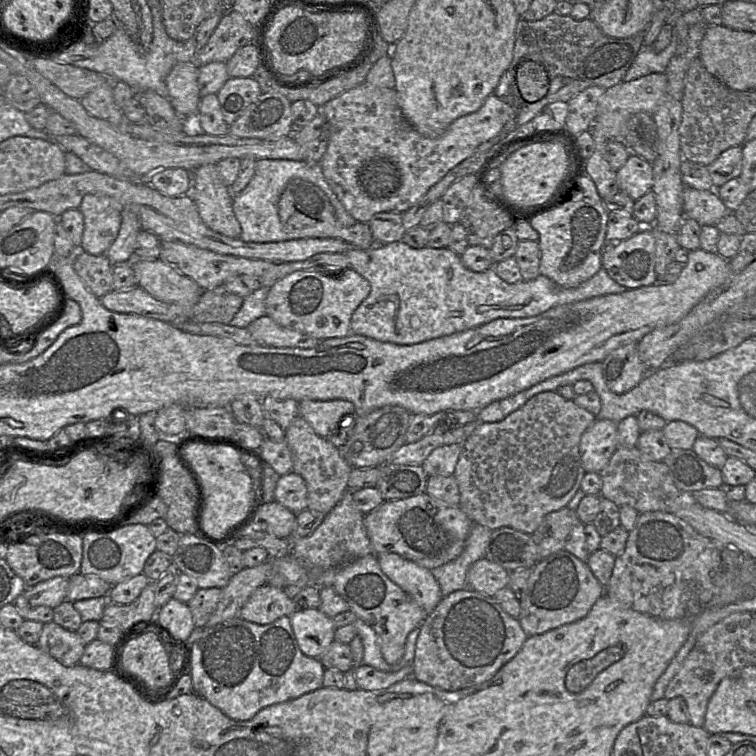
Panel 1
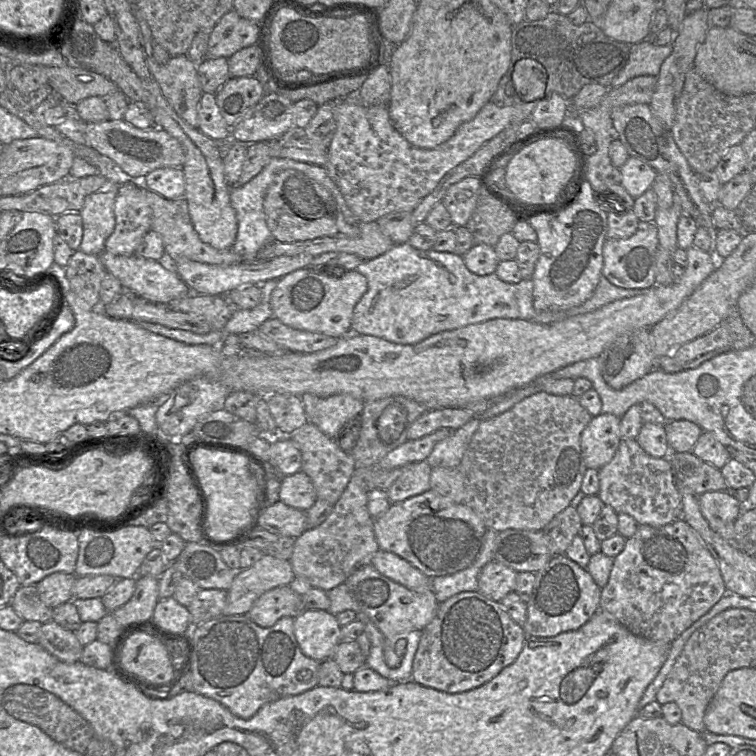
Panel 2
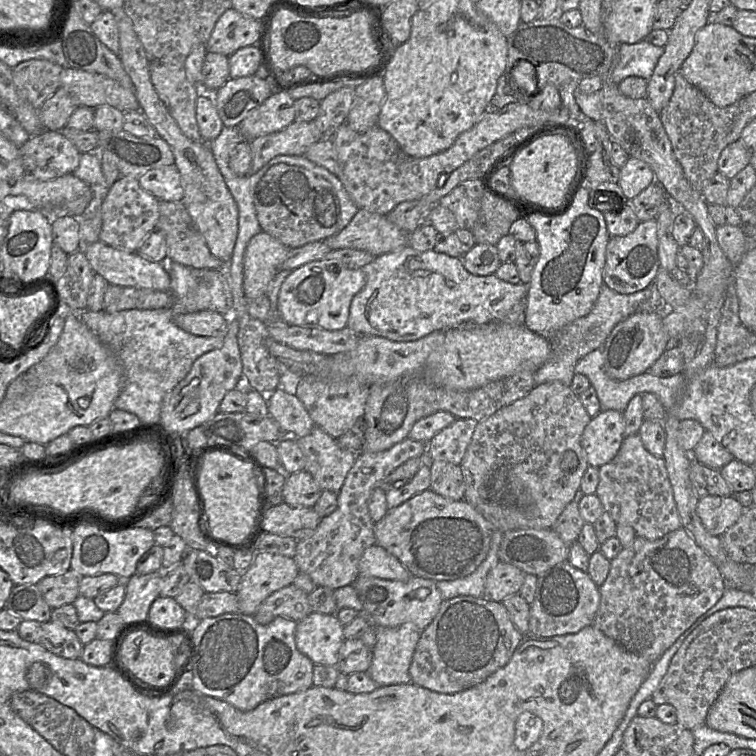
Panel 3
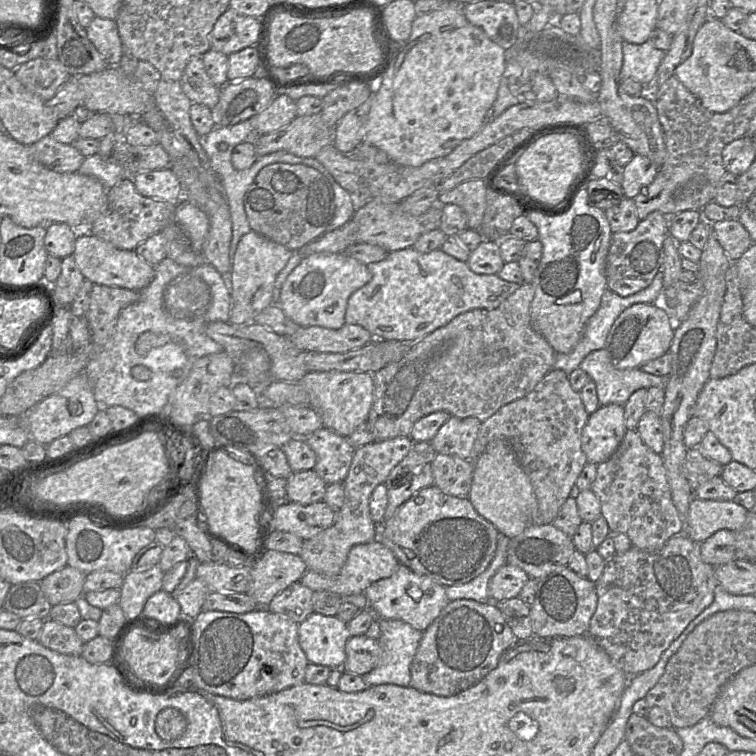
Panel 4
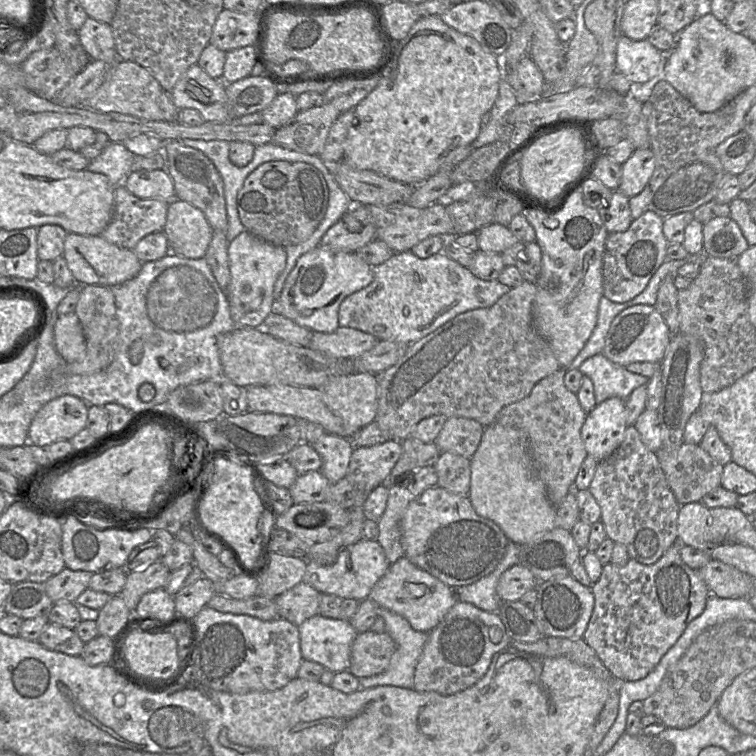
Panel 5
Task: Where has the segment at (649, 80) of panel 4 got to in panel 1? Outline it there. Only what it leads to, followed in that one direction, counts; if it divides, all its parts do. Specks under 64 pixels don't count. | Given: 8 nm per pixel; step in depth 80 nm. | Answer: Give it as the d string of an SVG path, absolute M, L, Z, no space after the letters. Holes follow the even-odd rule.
M673 28L671 42L662 51L656 52L652 47L642 45L622 82L628 82L651 73L665 73L670 58L675 55L676 48L677 37Z

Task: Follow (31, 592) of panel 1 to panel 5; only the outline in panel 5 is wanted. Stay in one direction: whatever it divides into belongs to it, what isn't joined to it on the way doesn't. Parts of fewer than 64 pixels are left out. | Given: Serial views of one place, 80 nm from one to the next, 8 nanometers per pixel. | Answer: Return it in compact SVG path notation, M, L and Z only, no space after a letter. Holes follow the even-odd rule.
M65 567L60 573L45 582L46 593L53 603L74 603L89 588L92 575L91 572L73 571Z

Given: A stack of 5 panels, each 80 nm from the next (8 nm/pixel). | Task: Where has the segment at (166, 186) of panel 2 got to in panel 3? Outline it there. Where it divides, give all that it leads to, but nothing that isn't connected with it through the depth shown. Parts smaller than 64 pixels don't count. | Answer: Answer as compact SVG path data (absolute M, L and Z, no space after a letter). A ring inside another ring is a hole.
M174 165L149 170L138 181L142 189L158 200L175 202L183 199L180 174Z

